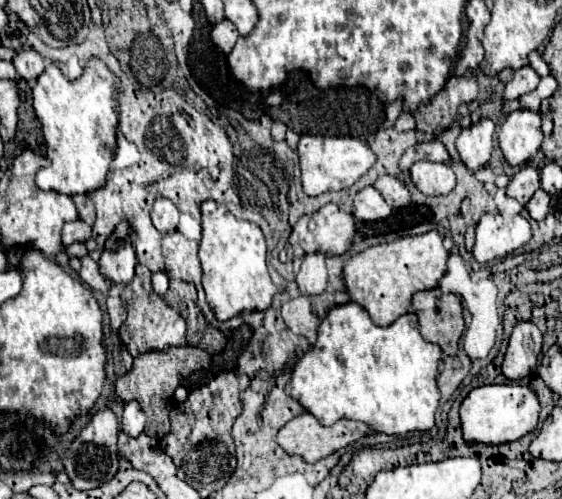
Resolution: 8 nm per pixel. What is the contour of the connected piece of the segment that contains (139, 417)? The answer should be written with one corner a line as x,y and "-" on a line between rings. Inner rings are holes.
128,402
124,406
124,416
122,416
122,430
128,436
138,436
146,426
146,414
138,406
138,402

